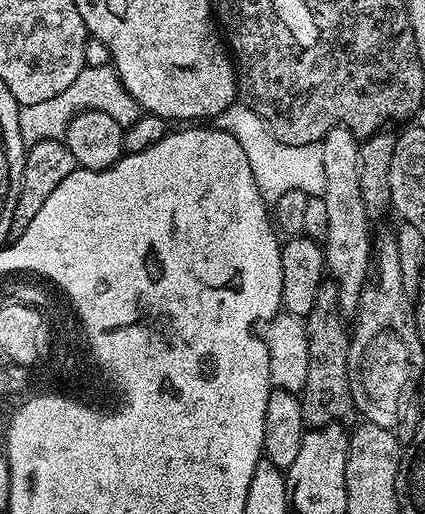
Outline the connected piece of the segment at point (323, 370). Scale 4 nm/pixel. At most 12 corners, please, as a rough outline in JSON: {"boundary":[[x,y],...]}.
{"boundary":[[333,279],[304,319],[307,426],[355,416],[350,334]]}

